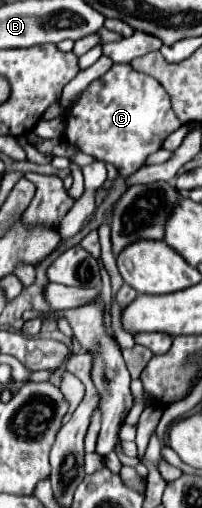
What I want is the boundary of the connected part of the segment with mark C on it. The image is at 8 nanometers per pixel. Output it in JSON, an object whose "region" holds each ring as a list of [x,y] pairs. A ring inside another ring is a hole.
{"region":[[[121,63],[95,79],[71,103],[65,117],[65,141],[95,161],[111,163],[121,177],[129,177],[145,165],[149,155],[161,149],[167,135],[177,131],[179,125],[181,121],[175,117],[161,83],[147,73],[135,71],[129,63]]]}

